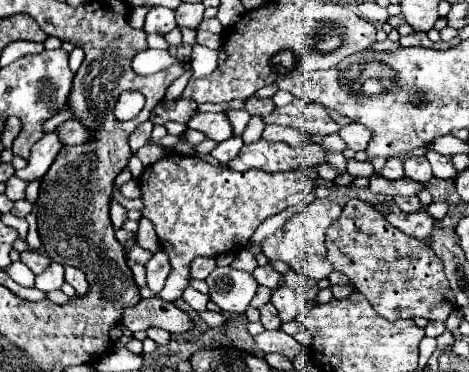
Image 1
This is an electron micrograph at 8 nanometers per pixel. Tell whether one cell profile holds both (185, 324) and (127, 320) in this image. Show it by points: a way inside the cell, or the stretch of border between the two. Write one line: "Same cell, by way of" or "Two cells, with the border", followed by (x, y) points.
Same cell, by way of (152, 316)

